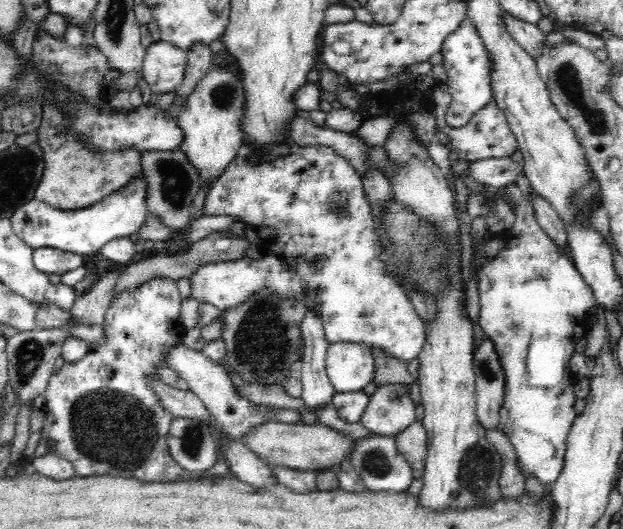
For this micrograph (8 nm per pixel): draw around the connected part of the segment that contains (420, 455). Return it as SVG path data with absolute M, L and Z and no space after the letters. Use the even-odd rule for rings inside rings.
M415 421L396 437L396 448L412 466L412 479L420 479L427 458L427 435L423 423Z

